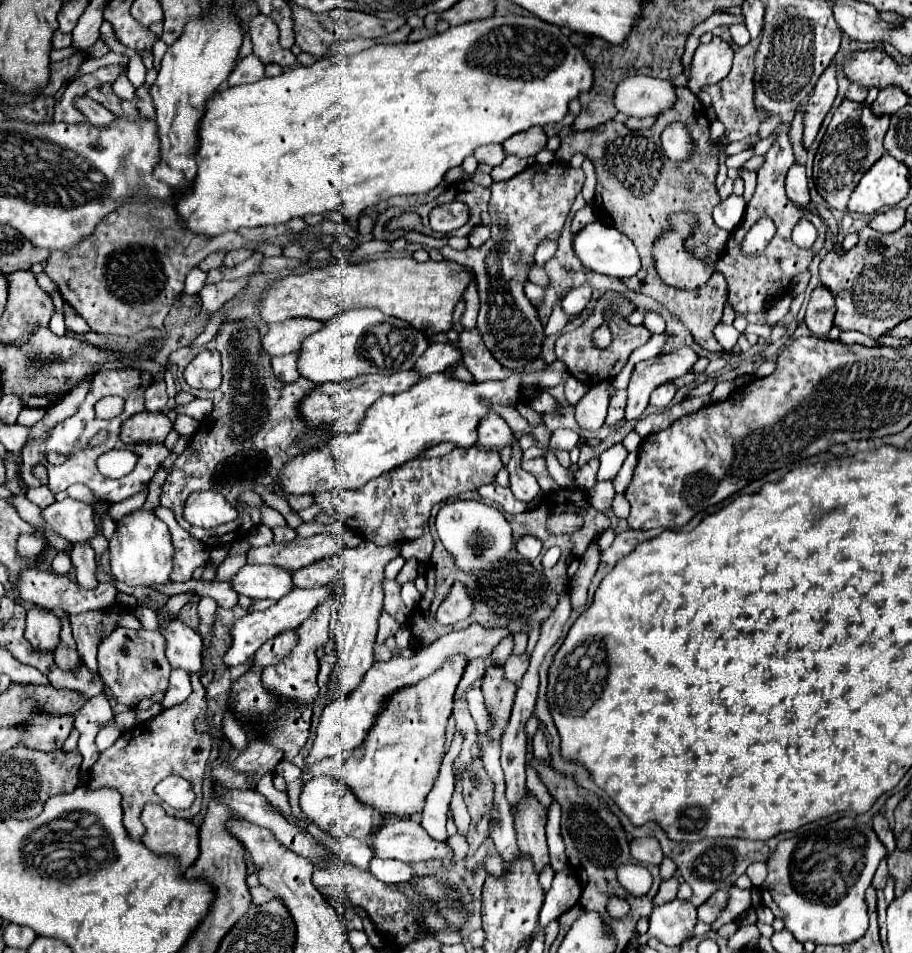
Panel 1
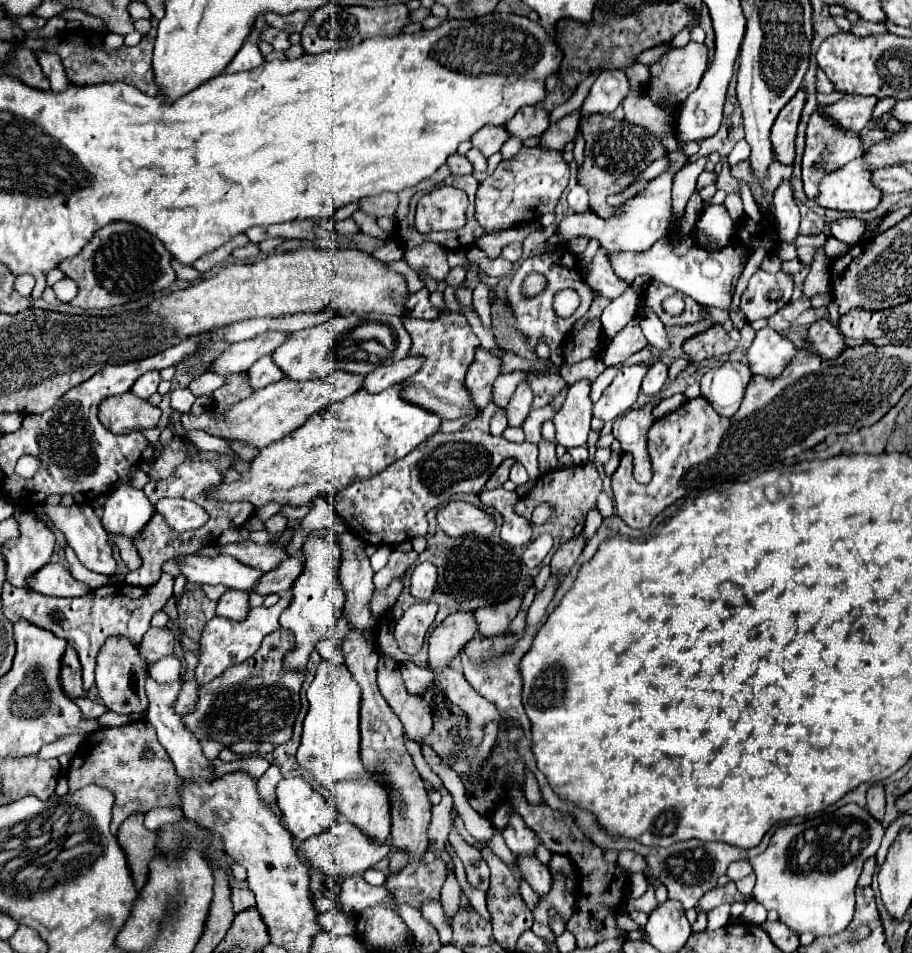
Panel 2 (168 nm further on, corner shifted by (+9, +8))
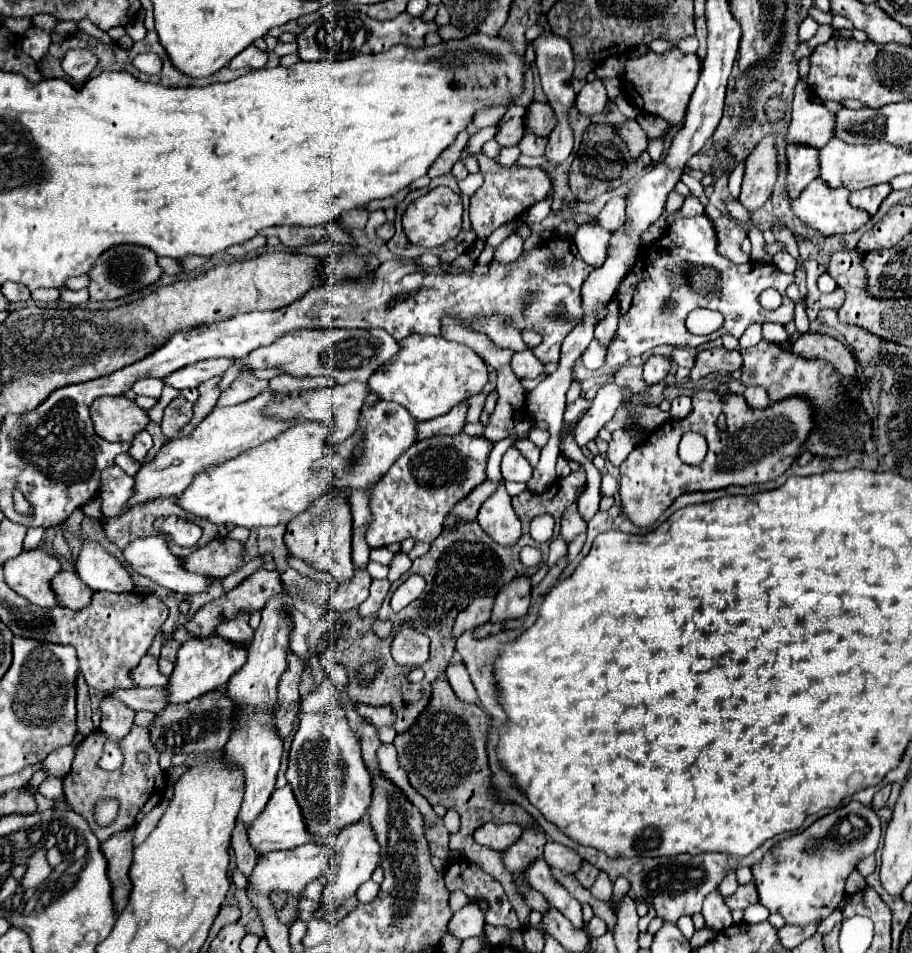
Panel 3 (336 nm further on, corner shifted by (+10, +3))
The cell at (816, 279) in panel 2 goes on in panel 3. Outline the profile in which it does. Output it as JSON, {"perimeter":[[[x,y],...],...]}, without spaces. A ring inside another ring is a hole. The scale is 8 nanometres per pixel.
{"perimeter":[[[797,303],[795,305],[795,325],[797,325],[797,331],[799,333],[807,333],[809,331],[809,319],[807,319],[805,305],[803,303]]]}

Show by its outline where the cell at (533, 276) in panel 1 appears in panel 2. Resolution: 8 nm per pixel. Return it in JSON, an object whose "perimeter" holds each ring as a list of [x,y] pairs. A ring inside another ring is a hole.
{"perimeter":[[[512,242],[508,246],[502,248],[502,254],[500,254],[504,260],[508,262],[518,262],[522,258],[522,244],[520,242]]]}

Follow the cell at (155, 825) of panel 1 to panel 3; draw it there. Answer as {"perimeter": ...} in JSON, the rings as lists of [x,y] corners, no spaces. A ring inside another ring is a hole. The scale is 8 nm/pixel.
{"perimeter":[[[133,827],[109,837],[109,841],[101,843],[101,851],[109,863],[109,879],[113,883],[113,901],[117,913],[125,909],[129,903],[129,895],[133,883],[129,879],[129,867],[133,863]]]}

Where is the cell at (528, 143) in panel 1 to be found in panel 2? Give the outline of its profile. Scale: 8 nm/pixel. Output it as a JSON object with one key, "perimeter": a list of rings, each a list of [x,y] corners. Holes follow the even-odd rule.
{"perimeter":[[[524,106],[514,114],[514,118],[506,124],[508,132],[512,136],[518,136],[520,140],[526,140],[530,136],[540,136],[550,124],[550,112],[540,106]]]}

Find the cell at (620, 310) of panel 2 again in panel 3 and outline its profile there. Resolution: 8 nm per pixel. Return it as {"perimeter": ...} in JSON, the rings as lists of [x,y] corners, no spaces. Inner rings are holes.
{"perimeter":[[[593,339],[593,343],[589,345],[589,349],[585,349],[585,353],[583,353],[583,365],[587,367],[587,369],[599,369],[599,367],[603,367],[605,365],[605,347],[599,343],[599,341],[595,341]]]}

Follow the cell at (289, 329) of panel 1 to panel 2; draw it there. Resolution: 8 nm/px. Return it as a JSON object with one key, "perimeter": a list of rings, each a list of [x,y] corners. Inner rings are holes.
{"perimeter":[[[266,332],[260,334],[258,338],[252,340],[244,340],[244,342],[236,342],[232,346],[228,346],[212,364],[210,364],[210,372],[212,374],[220,374],[220,376],[228,376],[234,372],[248,372],[248,368],[264,354],[270,354],[276,350],[276,346],[280,346],[284,342],[288,334],[274,334],[274,332]]]}

